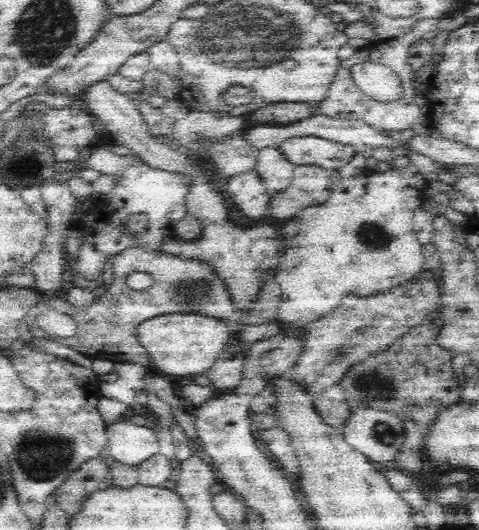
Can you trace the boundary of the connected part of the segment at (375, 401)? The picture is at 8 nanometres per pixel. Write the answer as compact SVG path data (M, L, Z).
M440 311L432 312L387 350L355 362L339 382L345 390L344 401L349 408L363 405L395 413L401 420L409 418L415 421L425 431L436 421L442 406L459 402L463 380L453 373L453 353L437 343L437 334L443 324Z

